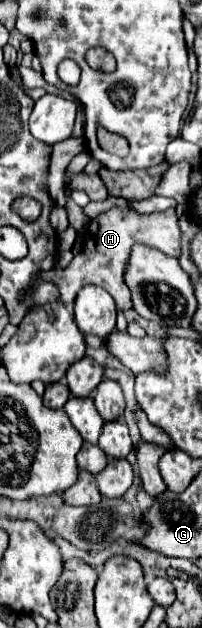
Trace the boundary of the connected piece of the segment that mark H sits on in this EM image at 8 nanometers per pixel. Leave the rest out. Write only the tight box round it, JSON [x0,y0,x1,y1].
[45,206,181,310]

